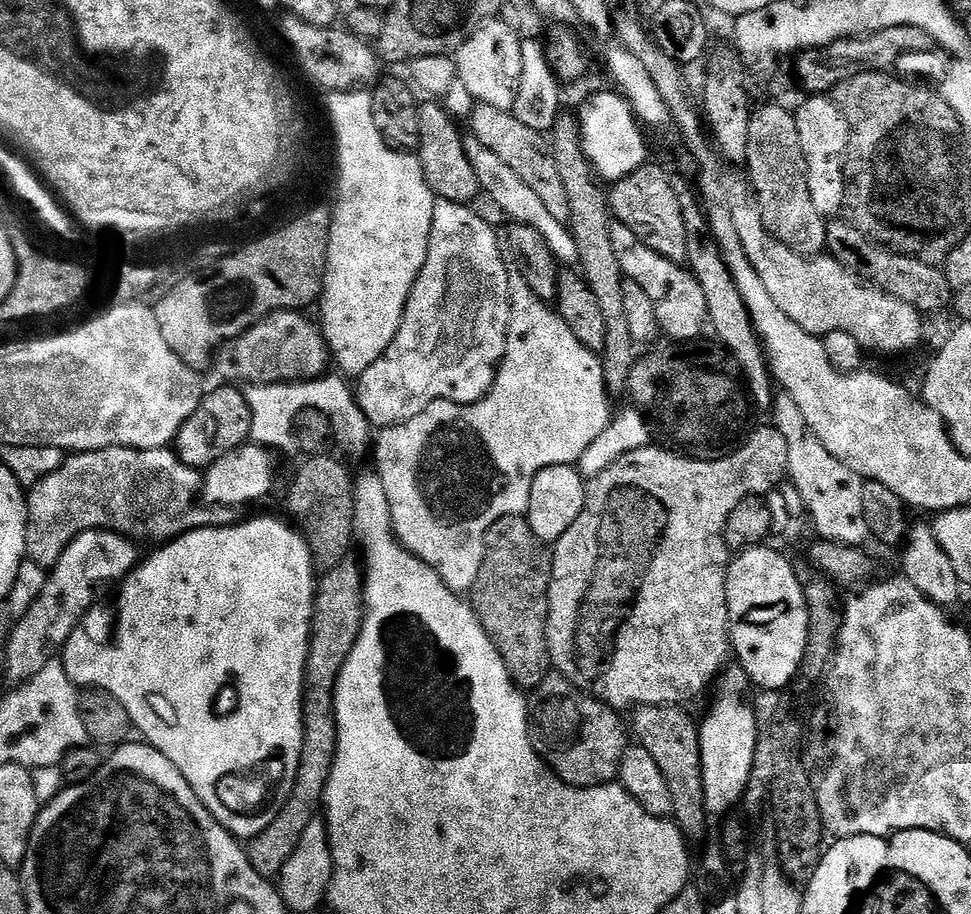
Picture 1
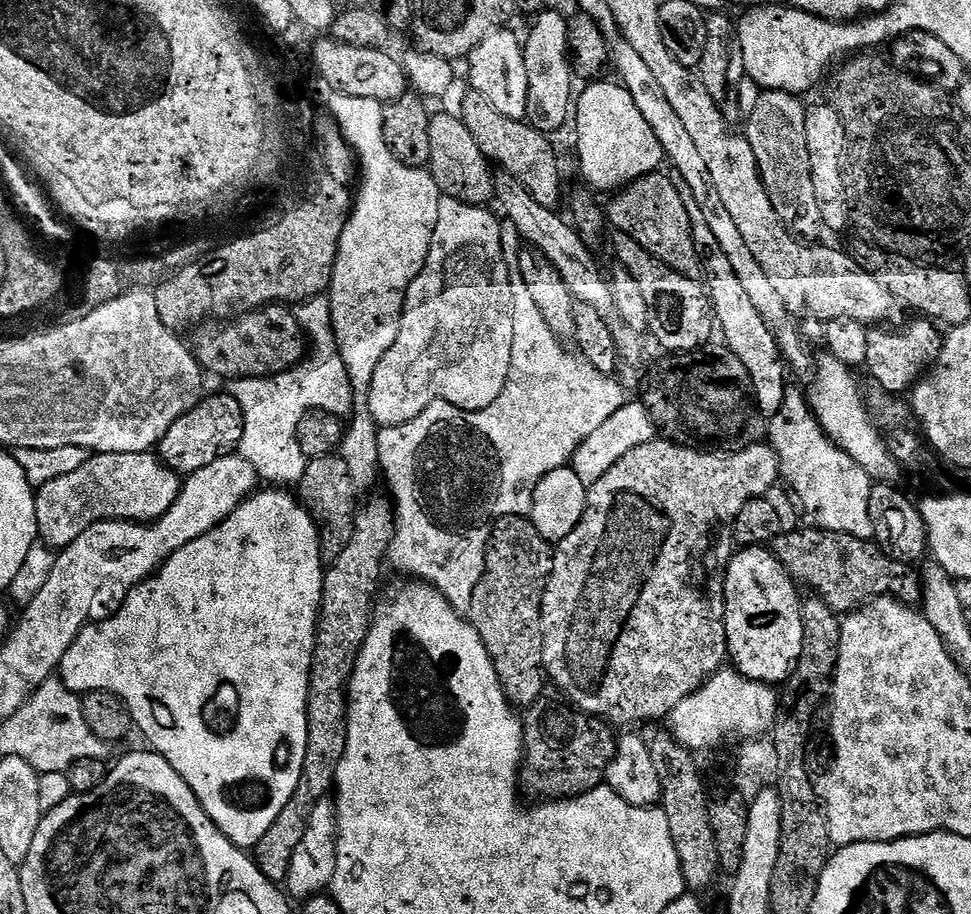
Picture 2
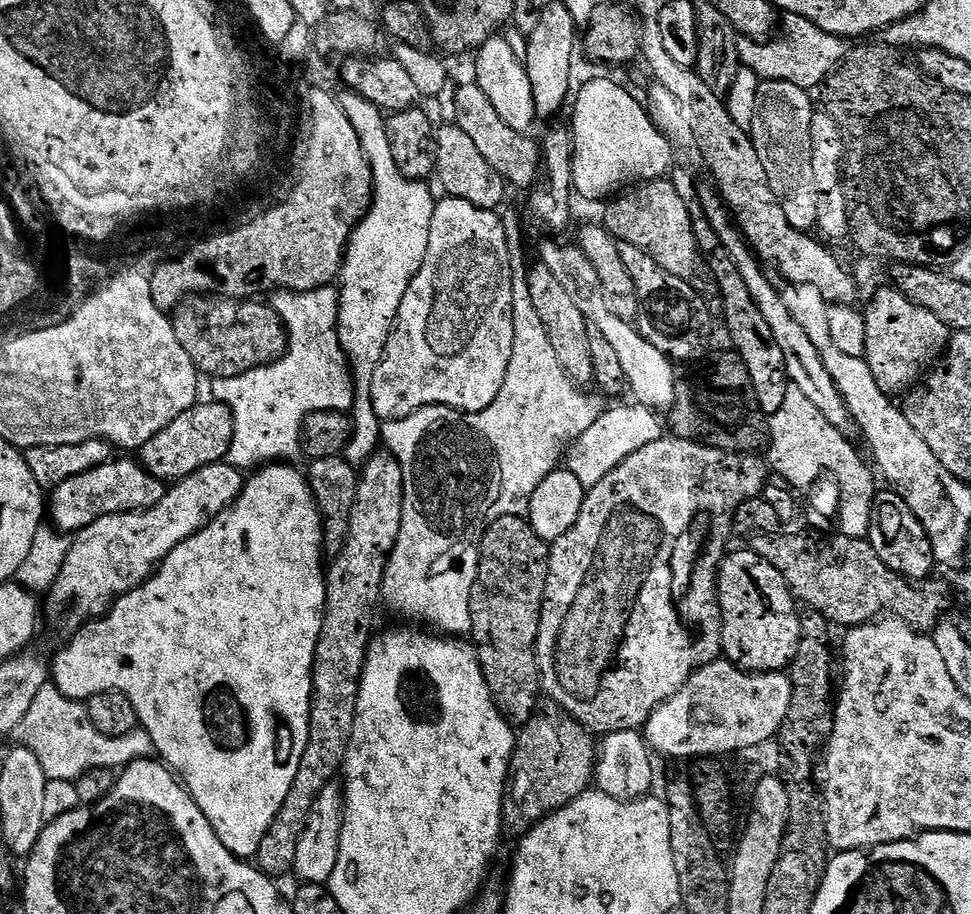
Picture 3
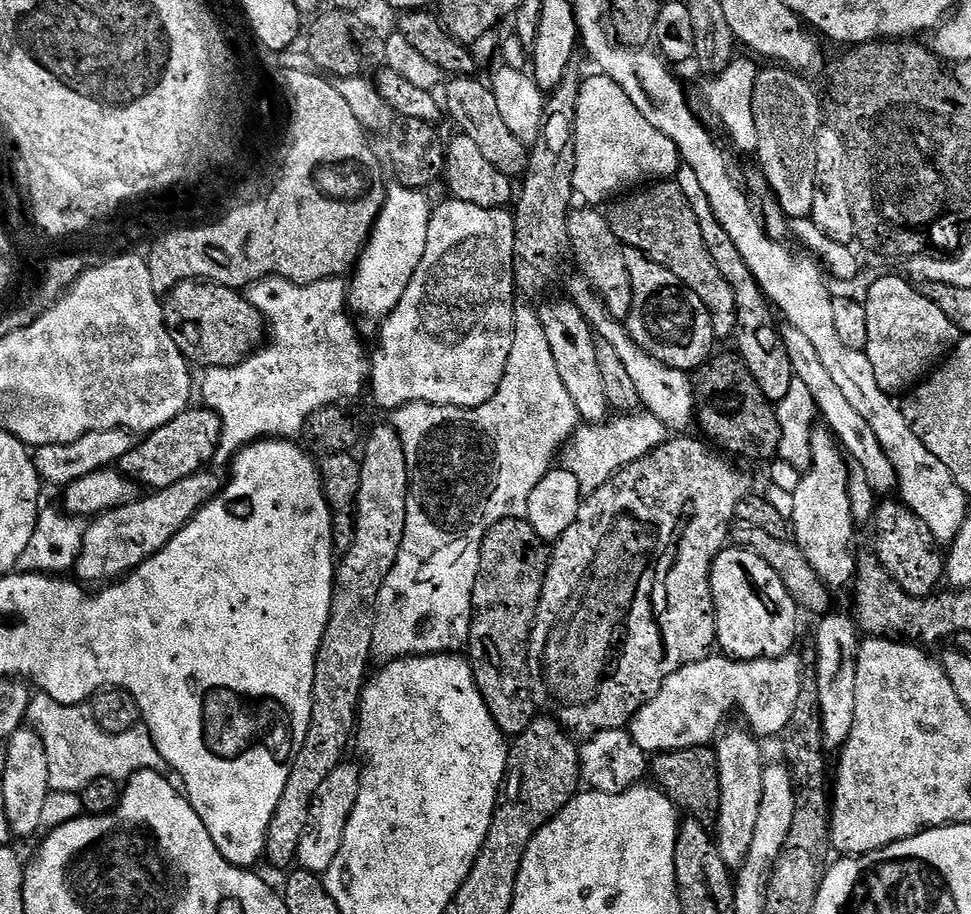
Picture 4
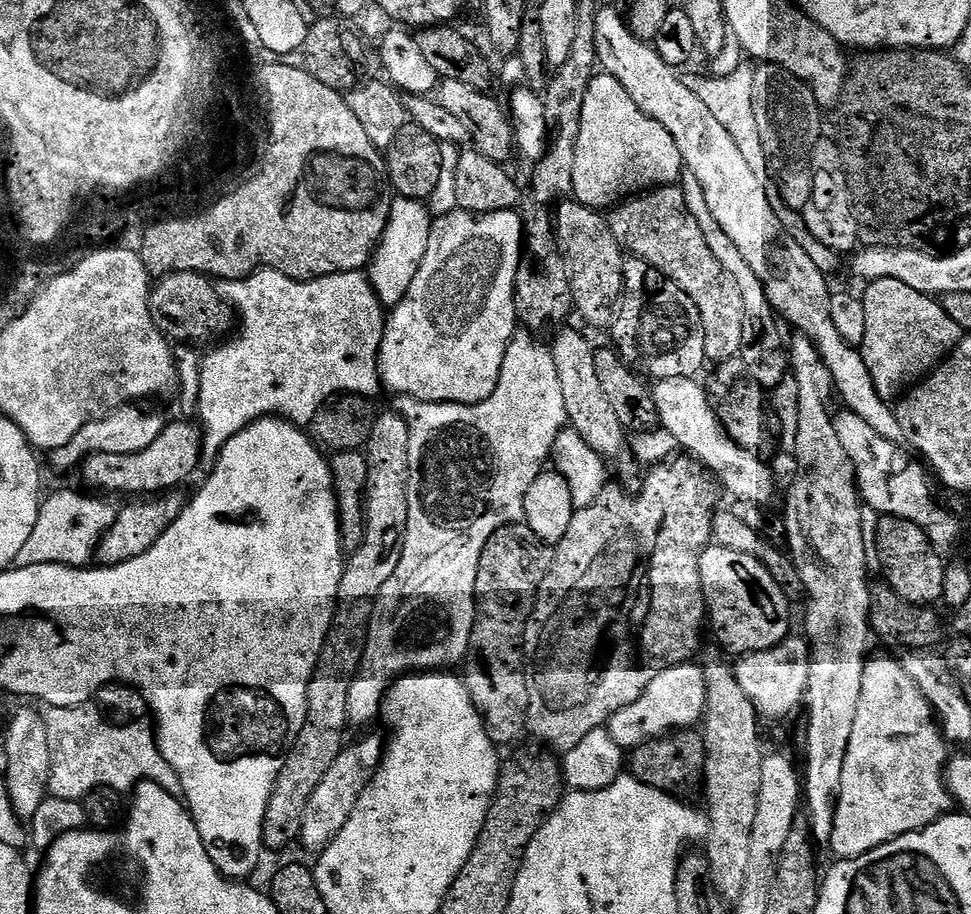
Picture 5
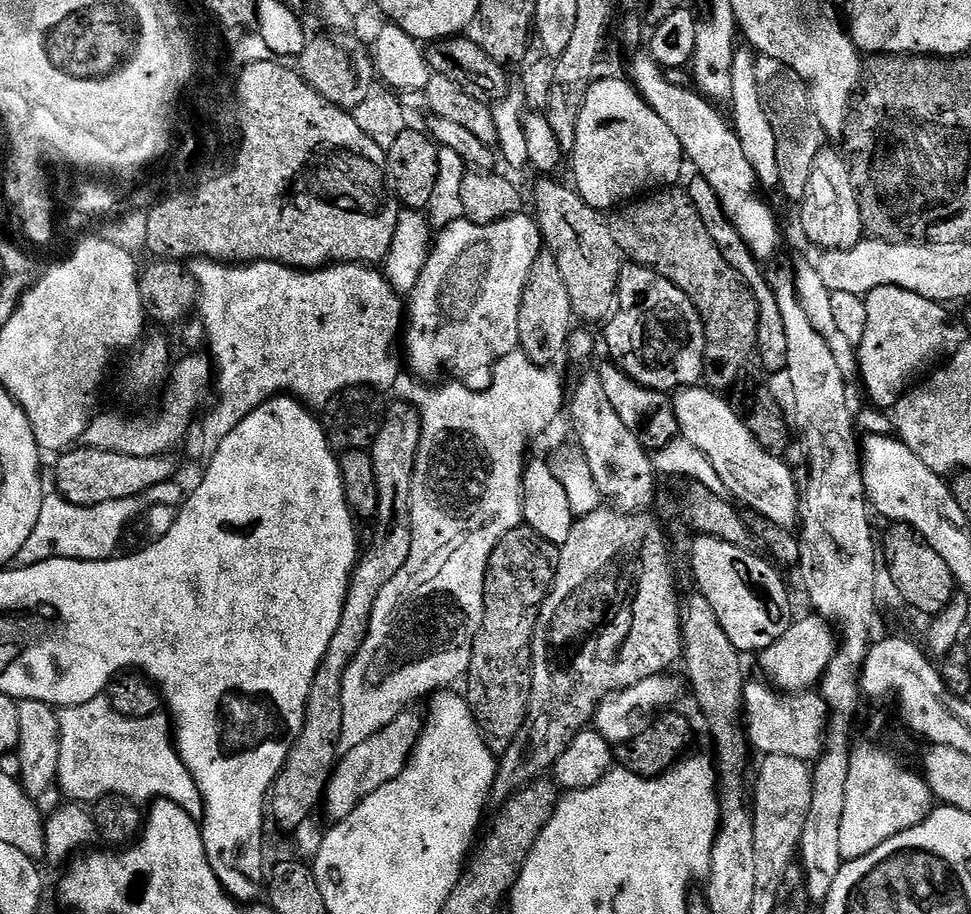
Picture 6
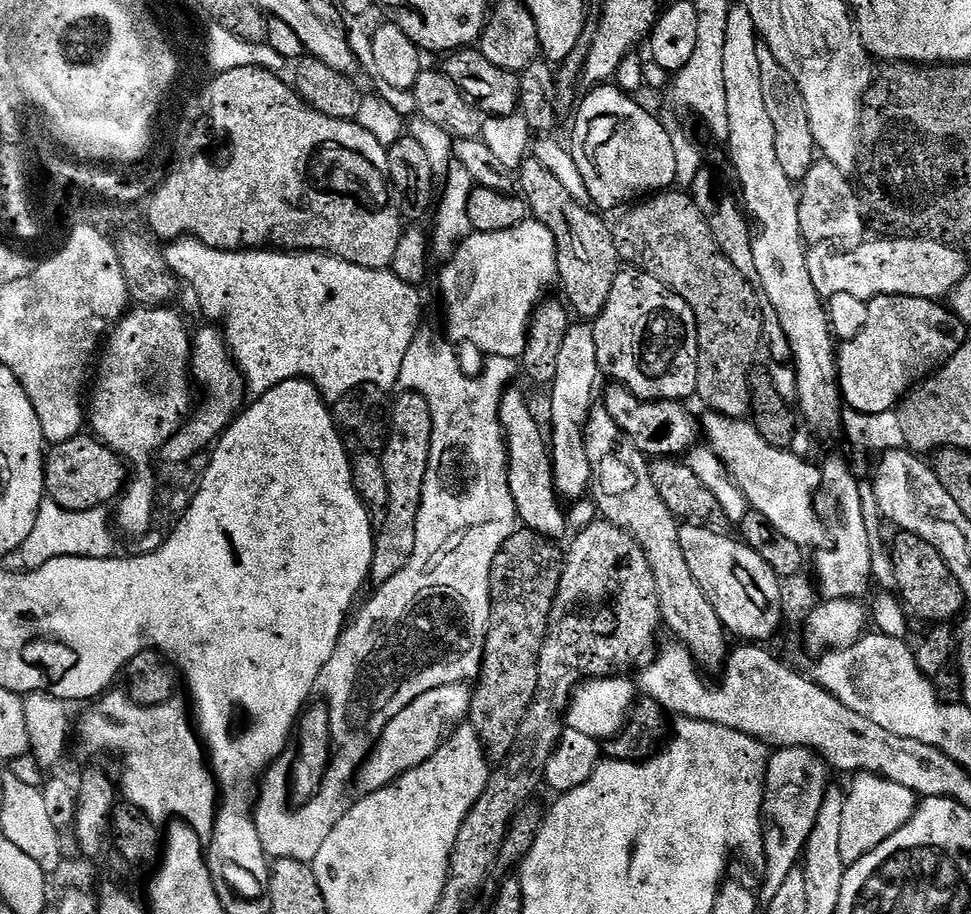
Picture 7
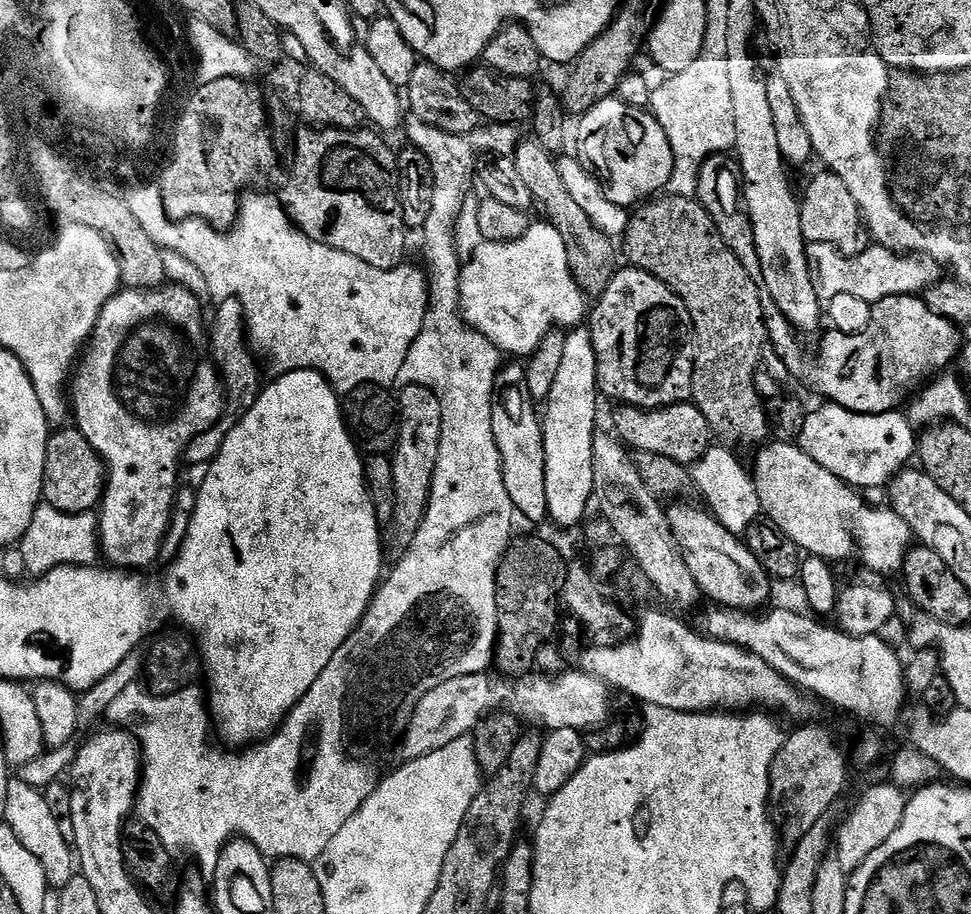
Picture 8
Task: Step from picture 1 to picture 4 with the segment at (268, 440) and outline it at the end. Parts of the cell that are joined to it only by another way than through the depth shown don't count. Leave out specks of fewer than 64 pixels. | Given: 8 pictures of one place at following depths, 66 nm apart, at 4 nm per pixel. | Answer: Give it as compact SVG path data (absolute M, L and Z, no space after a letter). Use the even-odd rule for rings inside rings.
M270 276L253 284L247 289L246 295L270 325L266 343L234 368L207 369L203 373L204 381L198 384L199 395L200 392L204 395L203 407L216 412L222 424L220 441L211 462L211 467L216 470L227 469L246 444L283 437L284 403L325 408L331 404L352 402L348 400L354 399L363 388L365 391L370 380L370 352L364 349L352 325L354 316L348 307L348 288L343 279L295 284L280 276Z

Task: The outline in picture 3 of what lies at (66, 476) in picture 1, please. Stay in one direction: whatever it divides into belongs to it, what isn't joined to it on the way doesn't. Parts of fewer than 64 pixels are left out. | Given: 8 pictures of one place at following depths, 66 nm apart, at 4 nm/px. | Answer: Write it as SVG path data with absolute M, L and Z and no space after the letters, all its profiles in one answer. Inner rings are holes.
M110 459L102 466L86 470L86 474L78 474L78 478L70 478L70 482L62 482L51 489L51 523L65 534L75 534L103 516L139 512L157 504L164 497L165 481L154 478L144 469L143 463L133 460Z

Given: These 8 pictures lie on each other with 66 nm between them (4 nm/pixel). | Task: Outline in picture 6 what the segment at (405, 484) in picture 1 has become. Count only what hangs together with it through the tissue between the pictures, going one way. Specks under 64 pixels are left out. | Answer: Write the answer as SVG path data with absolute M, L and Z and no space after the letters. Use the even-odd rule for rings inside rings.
M517 350L506 354L506 358L502 358L496 363L496 367L492 369L492 385L484 392L475 392L459 382L444 384L441 388L432 388L436 386L429 386L427 383L417 382L412 378L404 378L399 381L399 391L404 391L401 392L403 399L416 409L422 426L422 434L418 442L418 458L414 462L412 493L410 494L410 506L412 507L410 558L406 558L406 566L402 566L402 570L398 570L398 574L394 574L394 578L390 578L390 582L386 582L386 586L382 586L382 594L378 594L378 598L374 602L374 610L370 614L370 626L366 630L366 638L362 642L358 654L348 663L348 668L342 678L344 687L342 702L346 719L340 731L340 739L348 748L366 742L366 738L370 738L374 734L378 734L378 730L390 726L390 722L394 722L394 718L398 718L400 713L412 705L410 703L419 696L427 697L437 690L444 690L455 685L452 684L455 680L463 681L467 677L470 658L474 650L474 638L482 626L484 617L484 575L488 569L488 559L494 546L498 546L500 539L510 530L521 527L524 518L524 469L526 467L524 451L527 450L528 443L535 436L542 435L555 422L556 415L562 412L566 404L566 388L564 392L564 384L560 381L559 374L554 371L556 370L551 367L535 365L524 352Z

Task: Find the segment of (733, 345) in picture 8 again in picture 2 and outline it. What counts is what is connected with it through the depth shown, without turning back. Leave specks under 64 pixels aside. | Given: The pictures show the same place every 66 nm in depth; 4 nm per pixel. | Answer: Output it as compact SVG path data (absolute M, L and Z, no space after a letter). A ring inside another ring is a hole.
M657 170L648 176L639 177L627 187L620 188L611 198L613 200L606 204L606 220L611 227L613 224L616 232L634 238L638 246L645 248L663 264L669 264L676 272L689 276L691 280L701 279L689 215L667 174Z

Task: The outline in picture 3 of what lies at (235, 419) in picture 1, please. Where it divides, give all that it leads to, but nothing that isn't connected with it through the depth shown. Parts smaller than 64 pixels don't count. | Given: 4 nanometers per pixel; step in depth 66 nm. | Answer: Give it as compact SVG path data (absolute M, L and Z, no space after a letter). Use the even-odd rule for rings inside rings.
M197 402L193 408L174 418L170 426L158 430L158 434L139 449L139 459L151 476L175 482L194 474L194 470L202 470L202 466L221 463L227 457L234 436L232 411L219 402L207 403Z

